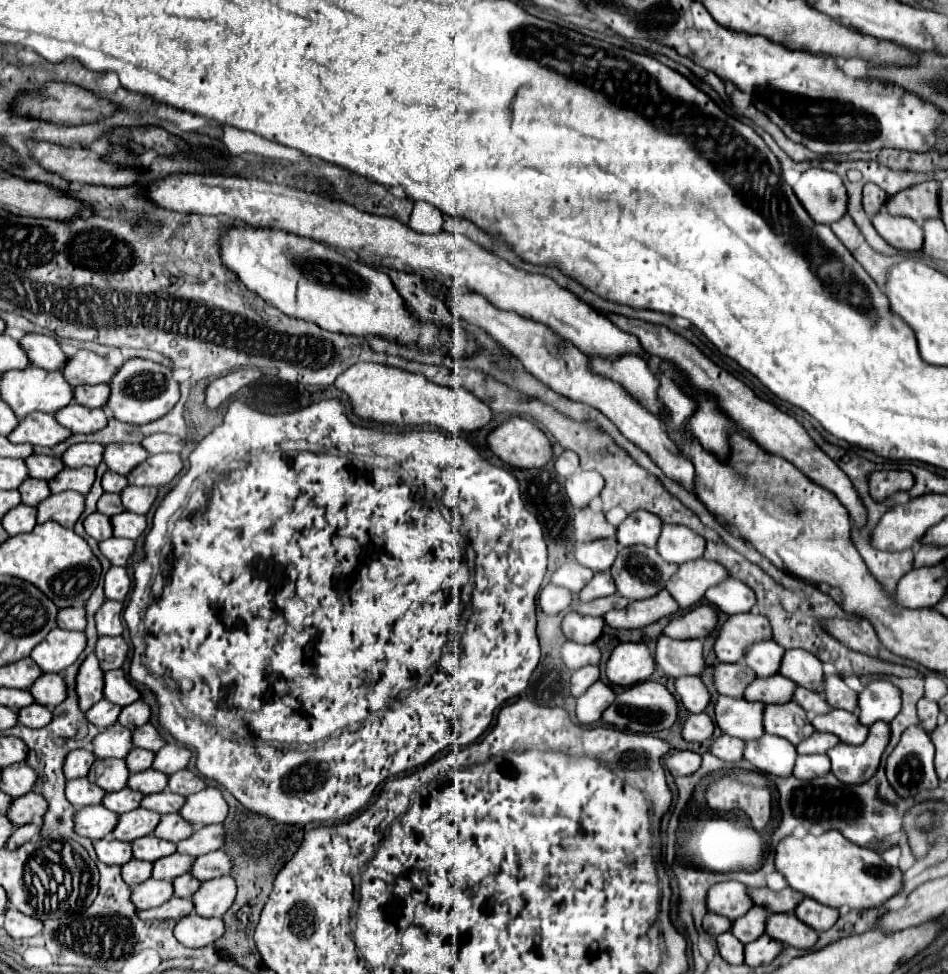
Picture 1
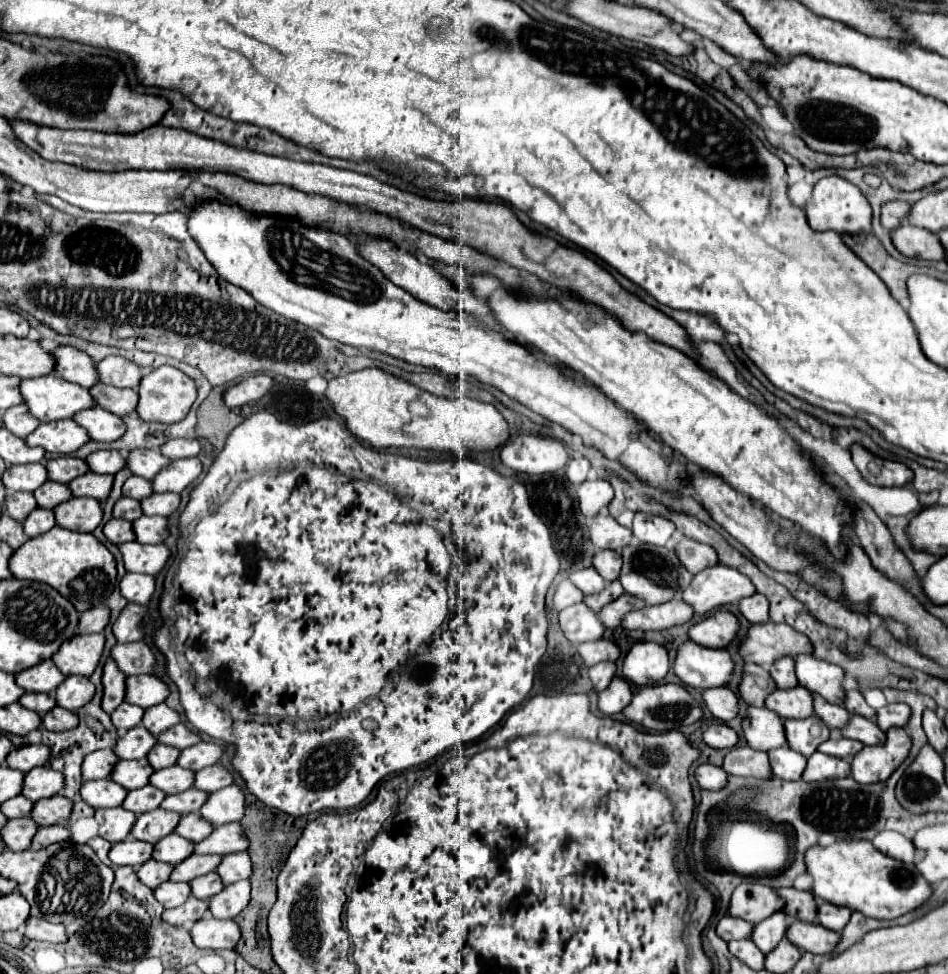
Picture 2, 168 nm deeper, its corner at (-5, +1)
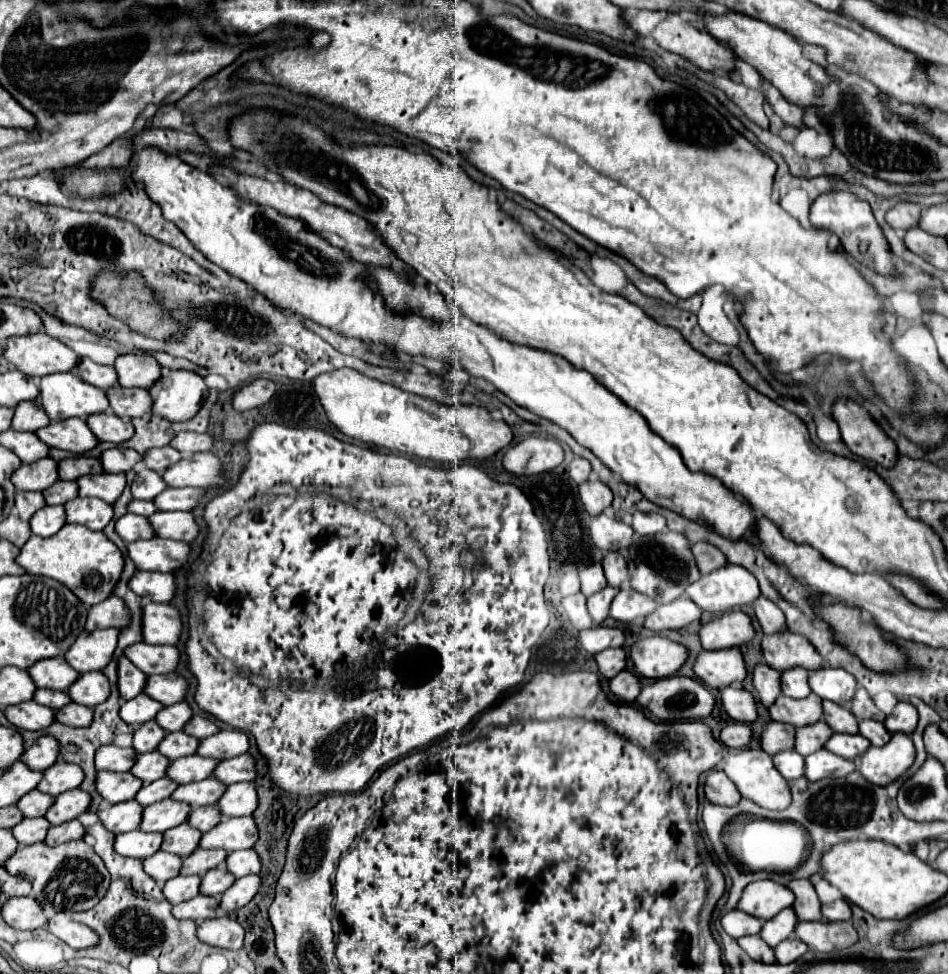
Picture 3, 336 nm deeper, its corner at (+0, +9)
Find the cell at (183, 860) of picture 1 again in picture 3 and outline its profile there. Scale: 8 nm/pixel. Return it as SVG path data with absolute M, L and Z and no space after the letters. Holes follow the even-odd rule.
M196 849L192 855L182 859L180 875L204 875L208 869L218 867L226 859L226 851L222 849Z

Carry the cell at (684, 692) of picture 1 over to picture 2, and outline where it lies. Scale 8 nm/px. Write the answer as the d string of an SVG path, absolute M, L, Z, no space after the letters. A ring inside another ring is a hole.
M713 687L707 691L701 691L701 703L711 715L715 715L725 723L729 723L739 715L739 699L727 687Z

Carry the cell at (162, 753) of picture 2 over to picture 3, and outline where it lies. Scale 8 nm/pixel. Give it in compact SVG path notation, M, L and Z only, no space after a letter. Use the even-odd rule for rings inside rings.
M176 731L176 733L166 733L166 737L160 741L158 745L158 751L168 757L170 761L178 759L178 757L186 757L186 755L192 755L198 747L198 739L182 733L182 731Z

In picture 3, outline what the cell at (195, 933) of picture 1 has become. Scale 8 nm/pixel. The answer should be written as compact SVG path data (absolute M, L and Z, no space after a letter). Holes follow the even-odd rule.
M218 915L214 919L206 919L198 923L196 937L202 943L220 947L220 949L240 949L244 941L244 929L238 921L228 915Z

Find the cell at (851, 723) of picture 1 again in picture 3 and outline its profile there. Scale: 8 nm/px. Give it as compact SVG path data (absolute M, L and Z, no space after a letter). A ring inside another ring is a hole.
M860 719L858 721L858 733L864 735L872 745L878 745L878 747L886 745L890 741L884 723L874 721L874 719Z

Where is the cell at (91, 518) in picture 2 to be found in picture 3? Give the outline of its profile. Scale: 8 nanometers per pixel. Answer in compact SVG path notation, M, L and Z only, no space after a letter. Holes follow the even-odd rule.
M76 497L64 503L66 521L86 525L92 531L102 531L112 519L112 505L102 499L84 499Z

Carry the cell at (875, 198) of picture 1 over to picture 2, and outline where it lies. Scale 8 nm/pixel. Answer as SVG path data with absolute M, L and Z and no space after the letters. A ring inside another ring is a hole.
M891 201L883 203L881 207L881 225L889 231L895 231L895 227L901 227L907 221L907 211L911 205L907 201Z

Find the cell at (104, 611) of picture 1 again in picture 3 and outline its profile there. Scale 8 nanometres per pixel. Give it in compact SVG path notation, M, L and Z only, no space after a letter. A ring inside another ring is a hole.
M142 599L142 639L152 645L176 645L180 637L180 615L168 603Z

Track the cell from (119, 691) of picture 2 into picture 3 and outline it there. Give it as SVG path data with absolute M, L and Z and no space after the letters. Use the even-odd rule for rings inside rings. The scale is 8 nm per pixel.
M126 657L118 659L118 691L120 699L132 699L142 693L142 687L146 685L146 675L134 667Z

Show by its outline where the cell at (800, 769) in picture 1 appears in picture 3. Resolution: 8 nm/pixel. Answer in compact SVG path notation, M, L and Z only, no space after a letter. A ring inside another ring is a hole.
M826 749L808 755L804 761L806 761L806 773L804 775L810 781L818 781L824 777L842 777L842 775L848 775L850 771L856 769L850 759L838 757Z

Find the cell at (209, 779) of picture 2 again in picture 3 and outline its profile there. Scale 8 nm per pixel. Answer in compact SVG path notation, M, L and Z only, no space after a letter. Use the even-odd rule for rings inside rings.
M238 755L232 759L224 759L214 767L212 775L224 785L238 783L238 781L252 781L254 779L254 759L250 755Z

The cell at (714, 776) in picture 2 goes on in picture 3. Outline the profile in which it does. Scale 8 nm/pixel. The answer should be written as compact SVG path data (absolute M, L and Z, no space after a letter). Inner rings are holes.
M712 769L710 773L706 773L704 793L710 803L718 803L726 807L734 807L734 803L738 803L740 799L740 793L736 791L734 783L730 783L730 779L726 779L726 775L718 769Z

